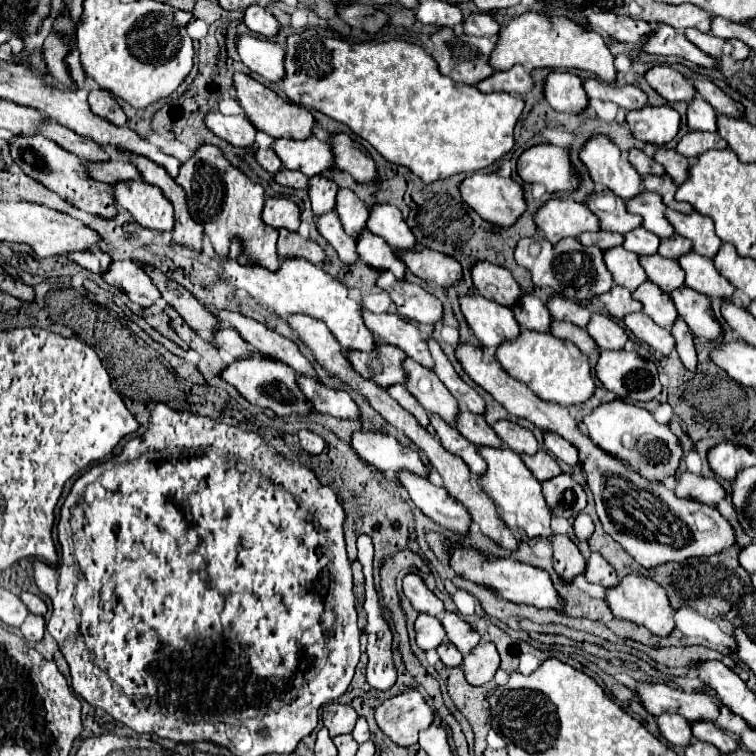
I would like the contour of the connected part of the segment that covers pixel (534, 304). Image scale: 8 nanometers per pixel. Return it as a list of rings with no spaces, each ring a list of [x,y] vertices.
[[[524,294],[520,304],[514,306],[514,316],[518,320],[518,324],[524,330],[536,330],[536,332],[550,332],[550,312],[546,308],[546,304],[530,294]]]

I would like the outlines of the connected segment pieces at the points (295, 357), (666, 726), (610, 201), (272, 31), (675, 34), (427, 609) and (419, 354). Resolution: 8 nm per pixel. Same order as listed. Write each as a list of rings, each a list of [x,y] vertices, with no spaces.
[[[222,310],[222,312],[218,312],[218,316],[222,320],[228,320],[256,352],[262,352],[264,356],[274,356],[274,360],[282,360],[284,364],[294,368],[298,376],[314,376],[316,378],[314,366],[310,364],[310,360],[306,356],[300,354],[298,346],[292,340],[276,334],[274,330],[266,328],[264,324],[260,324],[252,318],[246,318],[238,312]]]
[[[662,714],[658,718],[658,726],[664,734],[664,738],[674,744],[686,748],[692,742],[692,732],[690,732],[690,722],[684,716],[678,714]]]
[[[598,186],[594,194],[586,200],[588,208],[600,218],[600,228],[608,232],[630,232],[642,224],[640,216],[634,216],[626,210],[626,202],[620,196],[614,196],[608,188]]]
[[[250,6],[250,8],[246,8],[244,22],[246,22],[246,26],[254,34],[260,34],[264,38],[274,38],[278,34],[278,30],[280,30],[278,20],[272,14],[264,12],[262,6]]]
[[[658,24],[654,28],[654,36],[650,36],[646,44],[642,44],[642,52],[660,54],[660,56],[680,56],[690,60],[692,64],[698,64],[704,68],[716,68],[714,58],[706,56],[692,42],[688,42],[680,30],[674,30],[672,26],[666,26],[666,24]]]
[[[406,574],[402,580],[402,592],[410,600],[412,608],[430,616],[440,616],[444,612],[444,604],[434,596],[432,590],[422,582],[418,574]]]
[[[362,308],[364,324],[370,326],[370,330],[386,344],[398,346],[406,352],[406,356],[414,358],[416,362],[424,364],[426,368],[432,368],[432,358],[428,352],[428,346],[424,338],[420,336],[420,330],[416,324],[402,320],[398,314],[372,314],[370,310]]]

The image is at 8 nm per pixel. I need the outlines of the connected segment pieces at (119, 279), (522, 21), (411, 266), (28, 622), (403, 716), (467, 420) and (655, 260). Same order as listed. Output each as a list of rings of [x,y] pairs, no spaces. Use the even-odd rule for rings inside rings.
[[[112,262],[110,268],[102,274],[102,278],[110,286],[122,290],[132,302],[140,304],[142,308],[150,308],[160,300],[158,288],[138,262]]]
[[[524,12],[502,26],[496,48],[490,56],[490,64],[502,72],[506,72],[506,68],[512,68],[514,64],[550,70],[586,70],[608,84],[614,84],[618,74],[614,56],[600,34],[586,32],[582,26],[568,18],[550,18],[534,12]]]
[[[424,248],[398,252],[398,256],[404,260],[408,270],[424,282],[436,282],[442,288],[450,288],[462,280],[462,266],[458,264],[458,260],[446,254]]]
[[[28,614],[28,618],[24,620],[24,624],[20,626],[24,638],[28,642],[38,642],[42,640],[44,636],[44,628],[46,628],[46,622],[44,622],[44,616],[36,616],[36,614]]]
[[[406,690],[376,708],[376,724],[390,742],[402,748],[416,744],[418,734],[434,720],[432,706],[416,690]]]
[[[460,408],[458,412],[458,420],[454,422],[454,428],[472,444],[482,444],[482,446],[502,446],[502,442],[498,440],[496,432],[486,424],[484,416],[472,414],[464,408]]]
[[[654,254],[654,256],[640,256],[640,264],[646,270],[648,278],[654,284],[658,284],[658,288],[662,288],[662,292],[670,294],[676,288],[684,286],[682,268],[676,260],[668,260],[662,258],[660,254]]]

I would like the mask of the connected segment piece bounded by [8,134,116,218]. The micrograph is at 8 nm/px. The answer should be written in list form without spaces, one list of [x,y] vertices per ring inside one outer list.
[[[34,134],[34,136],[12,136],[8,140],[8,148],[10,148],[10,156],[12,160],[34,180],[42,182],[46,188],[54,190],[56,194],[62,196],[62,200],[74,204],[76,208],[94,214],[94,216],[104,216],[104,218],[112,218],[116,216],[116,206],[114,206],[114,196],[112,190],[108,188],[108,184],[96,182],[88,176],[88,172],[82,168],[82,160],[70,152],[66,152],[64,148],[60,148],[58,144],[54,144],[52,140]]]

